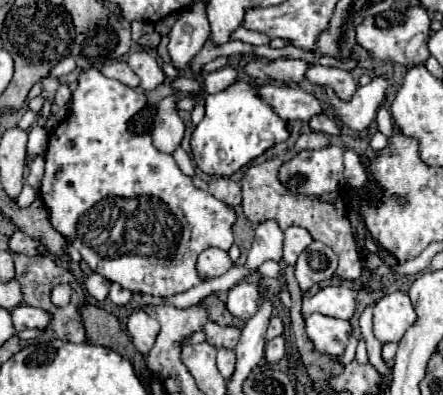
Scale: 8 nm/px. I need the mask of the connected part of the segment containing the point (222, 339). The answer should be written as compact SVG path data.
M209 320L207 326L203 328L203 334L205 334L207 342L219 350L219 348L235 348L241 330L235 328L235 326L223 328L223 326L219 326L219 324Z

